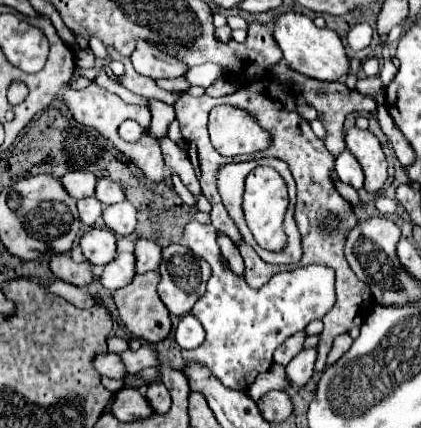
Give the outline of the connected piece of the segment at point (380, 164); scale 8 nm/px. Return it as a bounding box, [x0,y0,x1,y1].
[345,127,387,193]

